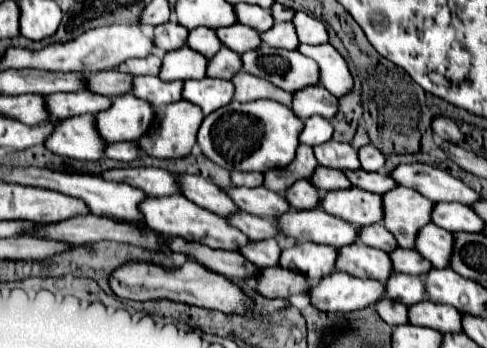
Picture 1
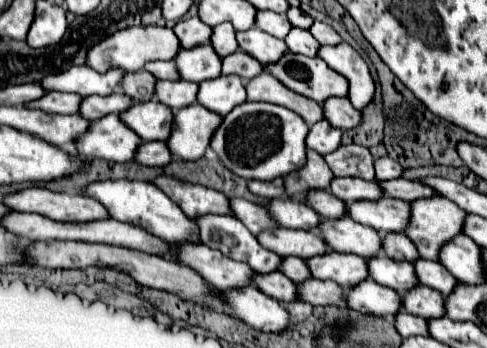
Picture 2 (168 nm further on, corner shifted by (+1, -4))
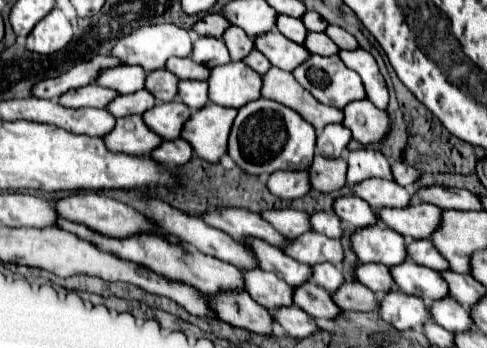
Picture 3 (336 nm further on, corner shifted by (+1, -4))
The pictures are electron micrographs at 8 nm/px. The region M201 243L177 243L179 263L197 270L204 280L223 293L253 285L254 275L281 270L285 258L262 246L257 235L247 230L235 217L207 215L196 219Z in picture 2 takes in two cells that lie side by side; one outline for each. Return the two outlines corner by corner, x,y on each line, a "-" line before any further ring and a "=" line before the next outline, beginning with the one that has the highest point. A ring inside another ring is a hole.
207,215
197,218
196,222
199,227
201,243
209,246
209,248
222,252
222,254
232,258
232,260
250,264
250,267
253,268
257,274
271,274
274,271
281,270
281,264
285,258
262,246
257,240
257,235
247,230
244,224
235,217
=
177,243
179,263
197,270
204,280
223,293
253,285
255,270
250,264
232,260
205,244

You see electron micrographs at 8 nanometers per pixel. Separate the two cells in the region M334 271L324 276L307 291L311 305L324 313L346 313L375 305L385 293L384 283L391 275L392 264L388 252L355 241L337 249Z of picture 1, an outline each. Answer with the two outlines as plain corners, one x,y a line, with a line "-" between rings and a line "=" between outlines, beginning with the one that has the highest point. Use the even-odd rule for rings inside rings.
358,241
338,248
337,252
334,271
385,283
393,270
388,252
371,248
=
333,271
310,287
306,294
319,312
346,313
375,305
384,293
384,283

